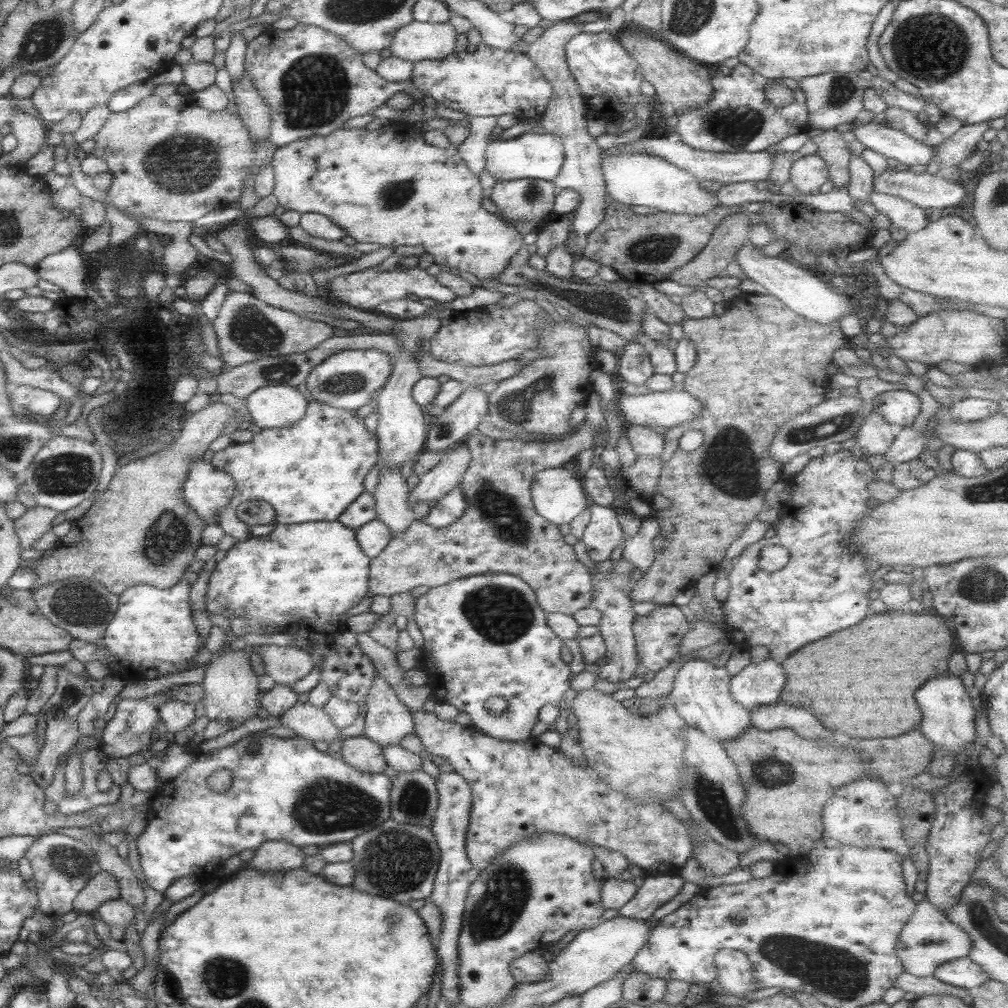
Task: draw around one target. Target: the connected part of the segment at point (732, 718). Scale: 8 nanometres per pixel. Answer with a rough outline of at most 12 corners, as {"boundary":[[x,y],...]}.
{"boundary":[[701,658],[677,670],[678,716],[718,742],[751,728],[733,676]]}

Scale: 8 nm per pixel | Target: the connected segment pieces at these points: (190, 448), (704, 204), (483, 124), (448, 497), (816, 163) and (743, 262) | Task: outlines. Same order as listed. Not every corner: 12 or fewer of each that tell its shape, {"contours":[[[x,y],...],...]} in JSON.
{"contours":[[[238,411],[186,416],[168,447],[118,468],[31,591],[70,578],[120,596],[175,586],[206,525],[189,462]],[[640,152],[601,162],[609,201],[676,214],[718,206],[690,173]],[[494,116],[475,121],[461,147],[470,172],[485,169],[485,149],[497,126]],[[454,487],[422,521],[444,528],[467,509],[462,487]],[[797,157],[790,170],[794,194],[818,192],[829,180],[822,158]],[[749,243],[736,253],[752,282],[817,324],[853,312],[850,295]]]}

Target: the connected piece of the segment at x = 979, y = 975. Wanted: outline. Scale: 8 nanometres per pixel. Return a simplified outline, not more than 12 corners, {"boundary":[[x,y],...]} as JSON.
{"boundary":[[970,957],[939,964],[931,976],[971,991],[991,979]]}

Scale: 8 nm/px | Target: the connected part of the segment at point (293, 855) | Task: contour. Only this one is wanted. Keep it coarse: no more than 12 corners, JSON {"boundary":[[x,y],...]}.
{"boundary":[[270,840],[254,851],[248,869],[300,869],[302,847]]}

